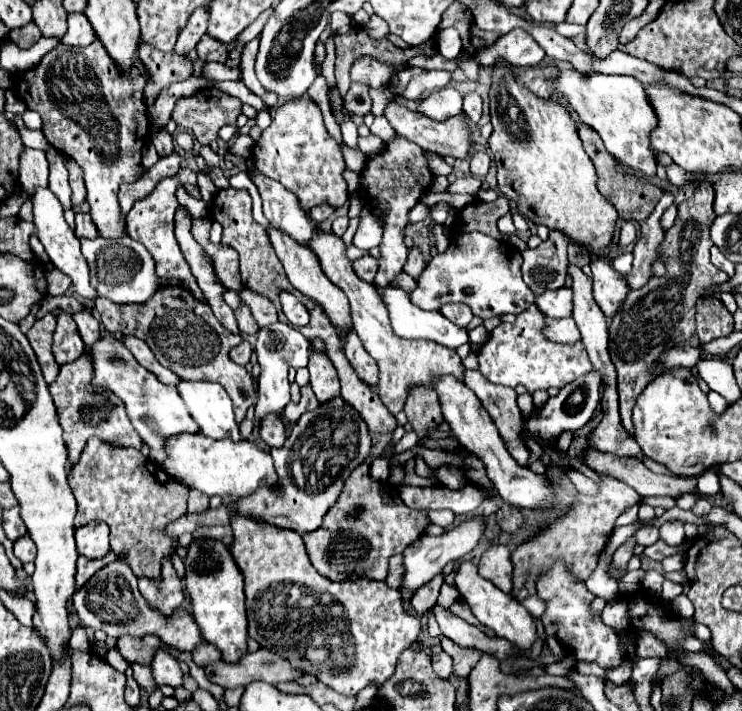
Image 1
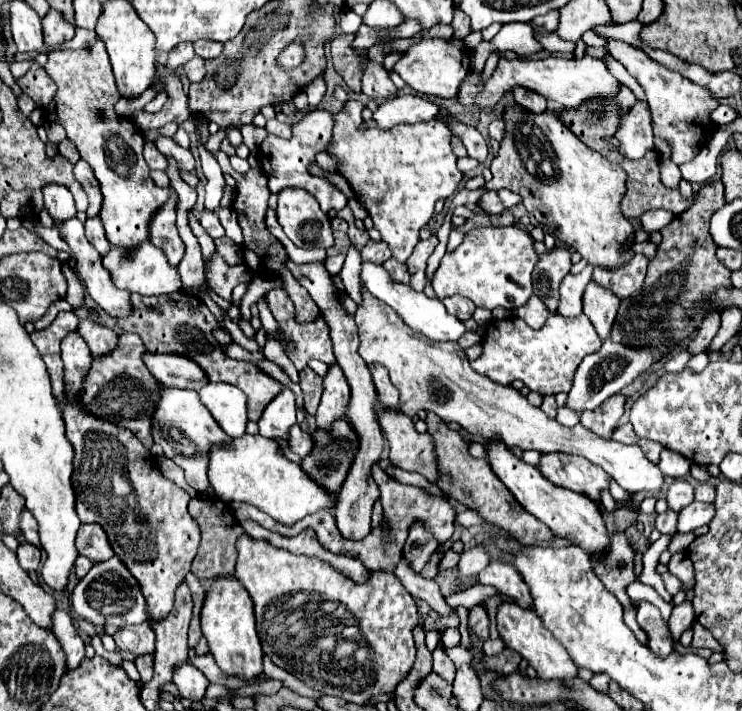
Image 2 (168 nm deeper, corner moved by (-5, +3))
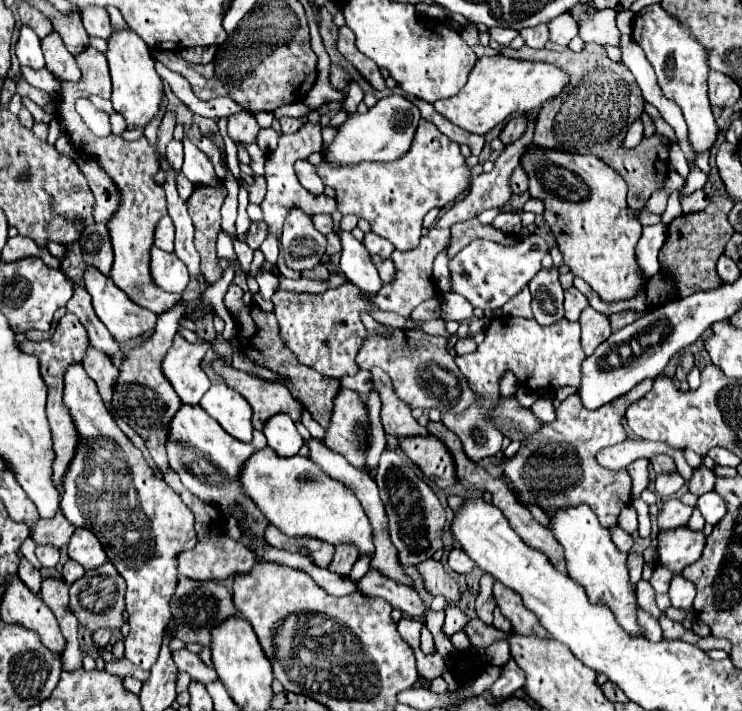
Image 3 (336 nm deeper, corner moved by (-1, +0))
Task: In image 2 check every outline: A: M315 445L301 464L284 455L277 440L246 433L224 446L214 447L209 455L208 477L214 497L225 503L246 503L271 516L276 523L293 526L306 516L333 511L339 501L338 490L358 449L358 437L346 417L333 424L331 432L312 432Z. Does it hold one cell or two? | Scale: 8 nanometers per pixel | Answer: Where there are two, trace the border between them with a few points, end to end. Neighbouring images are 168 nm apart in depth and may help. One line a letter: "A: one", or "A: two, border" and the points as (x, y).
A: two, border (300, 464), (315, 480), (337, 493)

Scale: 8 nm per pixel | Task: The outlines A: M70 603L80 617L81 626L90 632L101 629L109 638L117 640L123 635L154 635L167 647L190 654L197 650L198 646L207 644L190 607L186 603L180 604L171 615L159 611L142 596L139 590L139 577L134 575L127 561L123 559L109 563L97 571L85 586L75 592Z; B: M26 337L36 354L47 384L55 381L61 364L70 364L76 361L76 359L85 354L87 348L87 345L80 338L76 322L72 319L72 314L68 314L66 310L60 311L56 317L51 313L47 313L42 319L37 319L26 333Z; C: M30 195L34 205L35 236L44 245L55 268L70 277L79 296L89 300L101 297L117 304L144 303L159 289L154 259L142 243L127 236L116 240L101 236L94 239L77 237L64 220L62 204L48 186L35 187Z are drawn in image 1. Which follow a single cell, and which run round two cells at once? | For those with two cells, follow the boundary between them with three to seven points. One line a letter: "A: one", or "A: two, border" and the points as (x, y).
A: one
B: two, border (55, 317), (50, 348), (54, 359), (60, 364)
C: two, border (79, 237), (80, 252), (88, 267), (89, 283), (97, 296)

